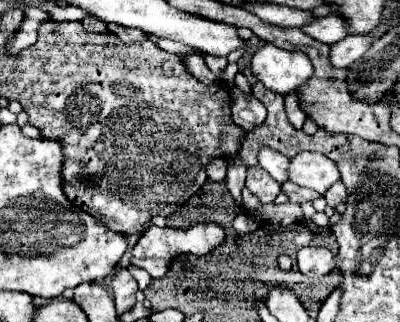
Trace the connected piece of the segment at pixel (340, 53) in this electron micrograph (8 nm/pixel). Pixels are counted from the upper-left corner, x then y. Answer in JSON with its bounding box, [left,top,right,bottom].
[331,36,371,68]

